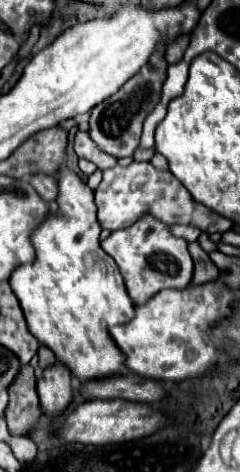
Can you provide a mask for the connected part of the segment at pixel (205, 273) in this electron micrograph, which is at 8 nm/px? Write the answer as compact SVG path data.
M189 243L189 253L191 253L193 261L195 261L195 273L193 273L191 285L207 283L207 281L219 277L219 269L215 267L215 263L211 263L209 253L205 253L205 251L199 247L199 243Z

